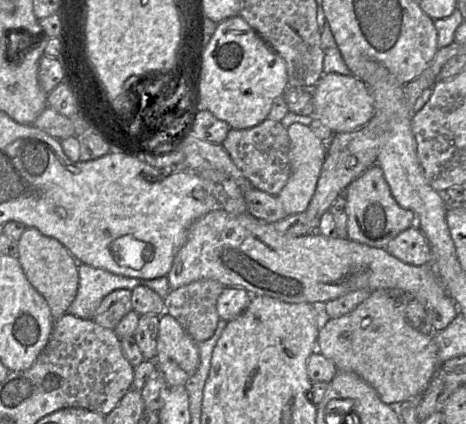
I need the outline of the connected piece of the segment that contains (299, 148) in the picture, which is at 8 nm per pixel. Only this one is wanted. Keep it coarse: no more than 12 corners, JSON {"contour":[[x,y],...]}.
{"contour":[[293,123],[291,175],[277,195],[287,215],[305,212],[315,193],[327,143]]}

